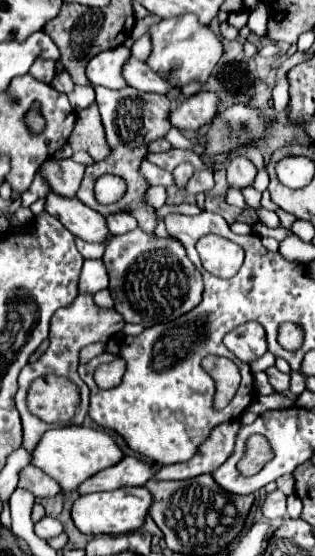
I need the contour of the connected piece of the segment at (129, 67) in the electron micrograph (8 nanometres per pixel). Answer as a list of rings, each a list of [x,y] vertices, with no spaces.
[[[129,56],[129,60],[123,66],[123,78],[129,86],[143,90],[143,92],[159,92],[159,94],[167,94],[171,90],[171,86],[161,80],[145,62]]]

